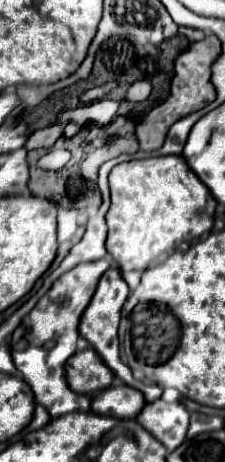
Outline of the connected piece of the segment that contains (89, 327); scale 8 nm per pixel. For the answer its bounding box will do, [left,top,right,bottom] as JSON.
[80,269,162,403]

